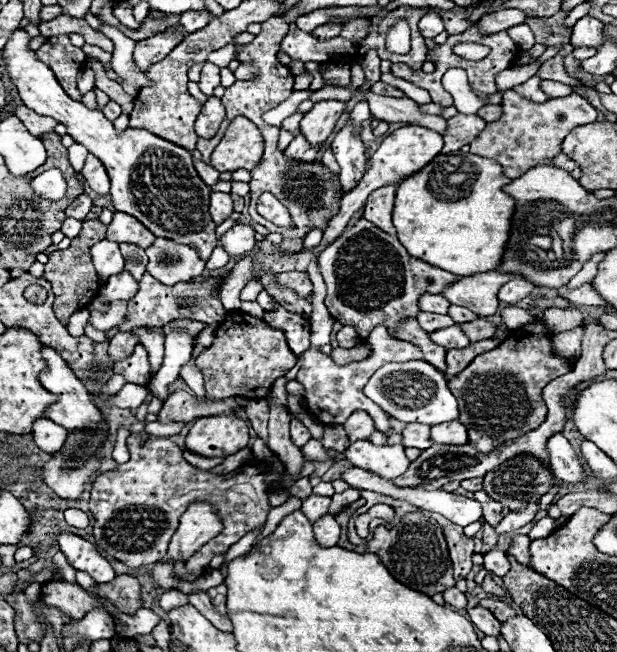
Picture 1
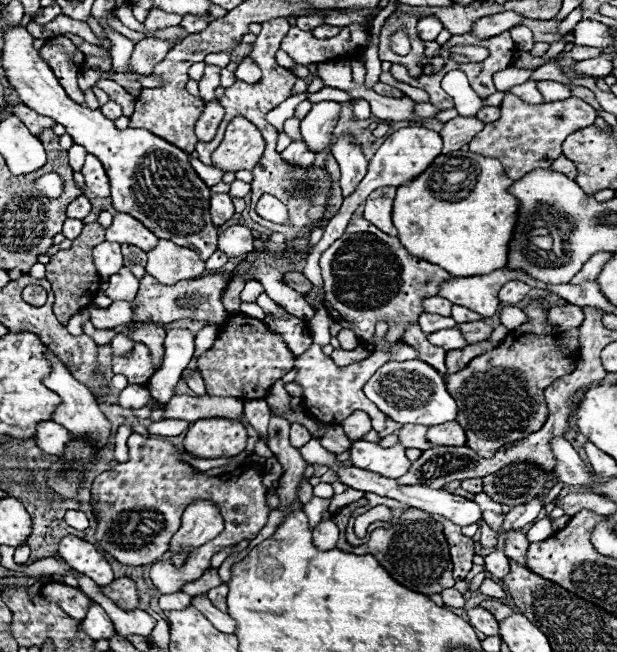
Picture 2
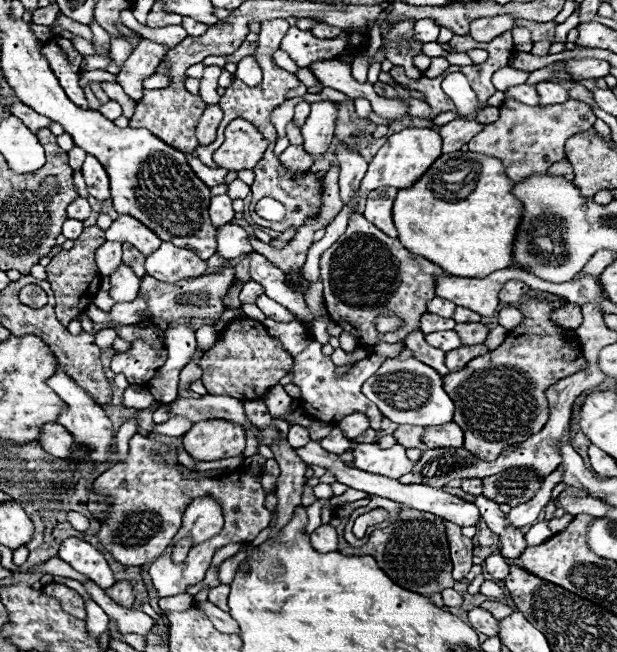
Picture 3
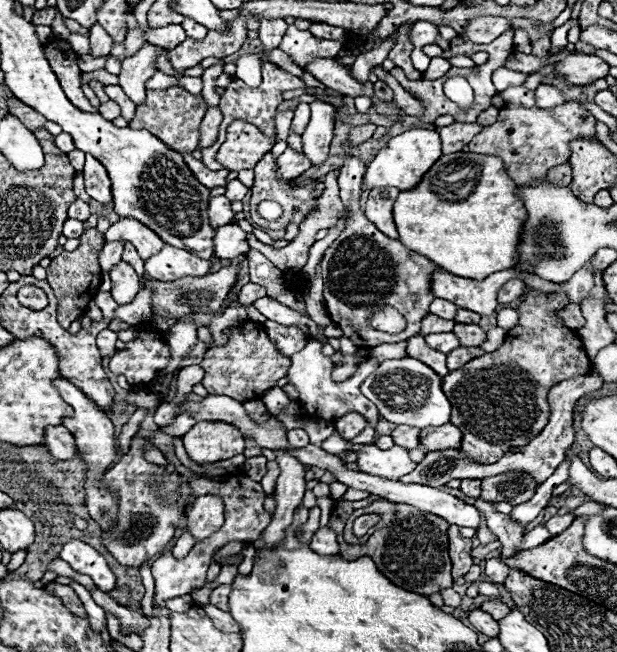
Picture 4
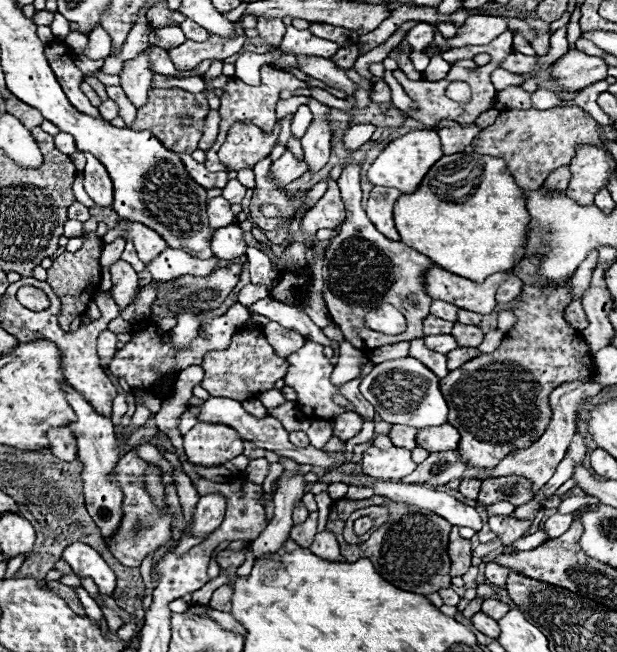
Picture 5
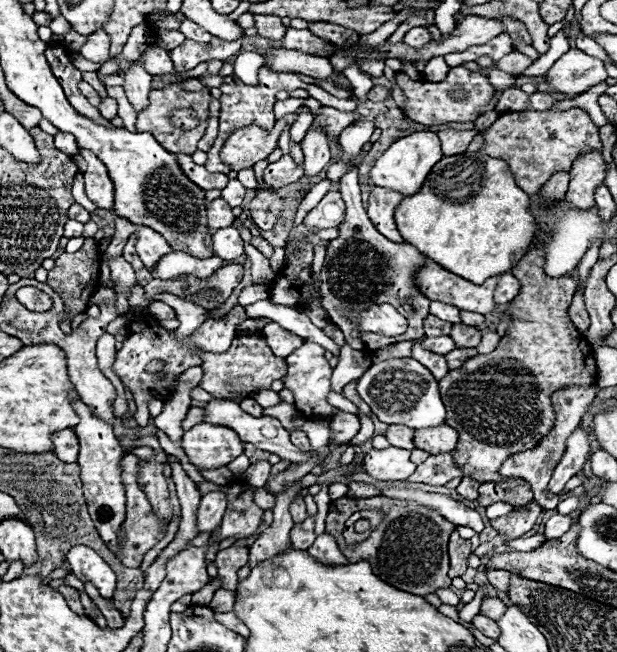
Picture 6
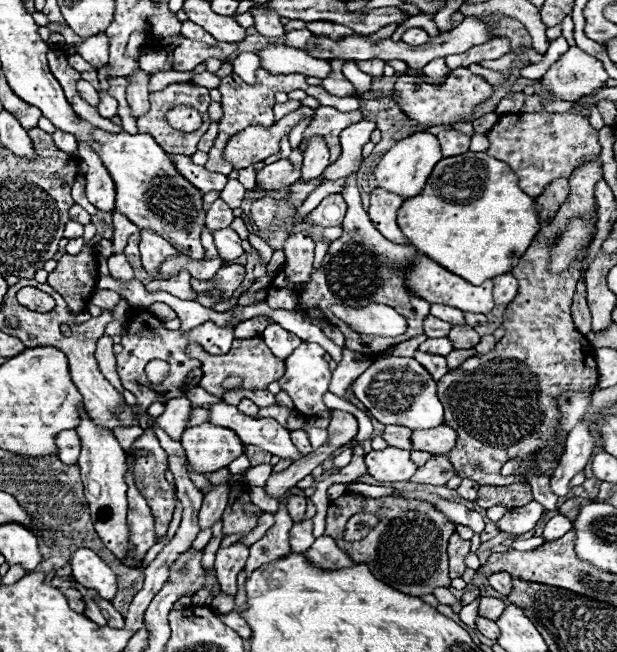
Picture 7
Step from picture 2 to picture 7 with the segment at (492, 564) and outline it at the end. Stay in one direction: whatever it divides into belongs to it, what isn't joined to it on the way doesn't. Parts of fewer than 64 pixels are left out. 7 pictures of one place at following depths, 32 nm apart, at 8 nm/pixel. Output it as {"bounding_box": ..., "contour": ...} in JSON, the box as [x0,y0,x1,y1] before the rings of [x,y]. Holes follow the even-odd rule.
{"bounding_box":[488,572,512,596],"contour":[[[496,572],[496,574],[492,574],[492,576],[488,578],[490,586],[492,586],[496,592],[504,594],[504,596],[508,596],[508,594],[510,594],[510,588],[512,588],[510,580],[512,580],[512,576],[510,576],[510,574],[506,574],[506,572]]]}

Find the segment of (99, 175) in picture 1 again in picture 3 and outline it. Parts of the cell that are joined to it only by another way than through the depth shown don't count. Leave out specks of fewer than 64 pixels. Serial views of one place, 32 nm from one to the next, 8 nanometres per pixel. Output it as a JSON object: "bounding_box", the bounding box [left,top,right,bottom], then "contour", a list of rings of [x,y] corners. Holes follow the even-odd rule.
{"bounding_box":[82,154,110,202],"contour":[[[90,154],[86,156],[86,162],[82,166],[82,174],[84,174],[84,180],[86,180],[90,196],[94,196],[100,202],[110,200],[110,180],[108,180],[108,174],[106,174],[102,164],[94,156],[90,156]]]}

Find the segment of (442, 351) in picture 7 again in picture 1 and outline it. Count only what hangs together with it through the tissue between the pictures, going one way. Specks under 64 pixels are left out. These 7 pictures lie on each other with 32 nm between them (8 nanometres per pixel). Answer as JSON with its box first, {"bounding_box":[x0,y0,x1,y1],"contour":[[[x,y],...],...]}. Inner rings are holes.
{"bounding_box":[430,324,470,350],"contour":[[[454,324],[450,328],[442,328],[438,332],[432,332],[430,340],[434,344],[438,344],[438,346],[444,346],[446,350],[450,350],[450,348],[466,348],[466,344],[470,344],[458,324]]]}

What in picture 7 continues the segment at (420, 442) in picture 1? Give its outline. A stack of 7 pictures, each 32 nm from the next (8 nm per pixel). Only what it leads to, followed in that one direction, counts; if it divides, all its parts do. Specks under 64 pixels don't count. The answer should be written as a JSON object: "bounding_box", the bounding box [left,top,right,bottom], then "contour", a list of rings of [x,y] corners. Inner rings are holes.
{"bounding_box":[382,426,412,450],"contour":[[[386,426],[382,432],[382,438],[388,442],[388,446],[406,448],[406,450],[410,450],[410,436],[412,430],[406,426]]]}

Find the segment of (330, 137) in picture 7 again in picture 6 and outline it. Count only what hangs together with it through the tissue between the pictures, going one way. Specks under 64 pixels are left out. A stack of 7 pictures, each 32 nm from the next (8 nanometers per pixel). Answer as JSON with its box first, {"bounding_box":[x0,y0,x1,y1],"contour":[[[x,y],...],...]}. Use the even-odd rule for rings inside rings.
{"bounding_box":[308,106,360,158],"contour":[[[322,106],[320,112],[314,116],[314,122],[308,128],[308,132],[316,130],[316,128],[326,132],[328,144],[330,144],[330,150],[332,150],[332,158],[336,158],[338,156],[338,136],[340,136],[340,132],[344,128],[348,128],[350,124],[354,124],[358,118],[360,118],[358,112],[340,112],[336,108]]]}

